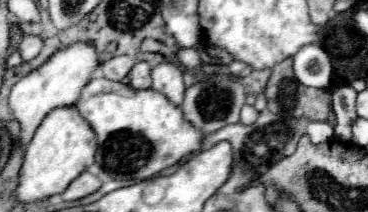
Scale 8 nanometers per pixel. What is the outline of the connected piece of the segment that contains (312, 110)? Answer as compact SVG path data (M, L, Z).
M307 89L307 119L327 121L329 113L331 113L331 91Z

